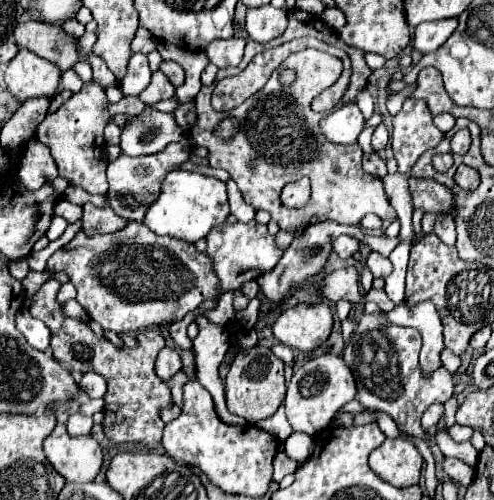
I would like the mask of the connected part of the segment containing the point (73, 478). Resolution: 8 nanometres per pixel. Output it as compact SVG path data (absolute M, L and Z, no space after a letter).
M63 423L43 441L45 457L67 483L89 483L101 469L101 447L93 437L71 437Z

